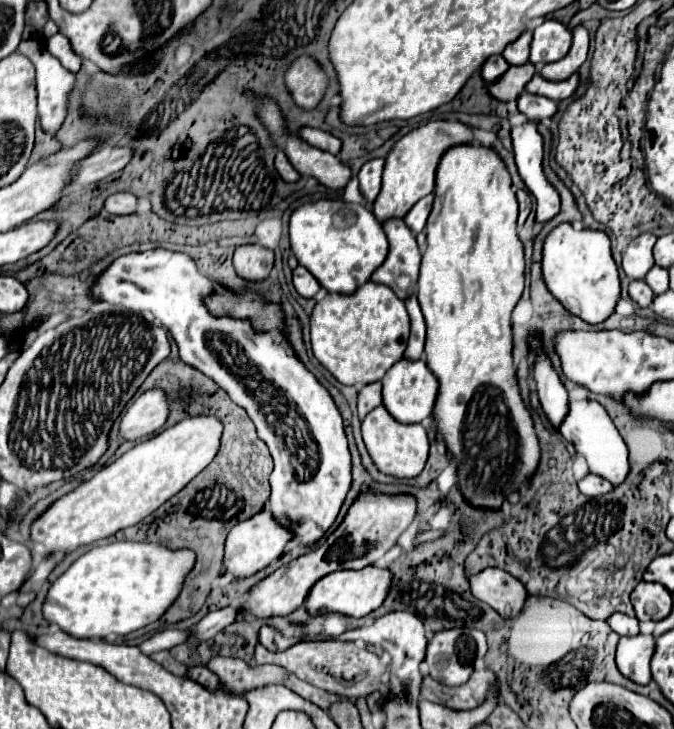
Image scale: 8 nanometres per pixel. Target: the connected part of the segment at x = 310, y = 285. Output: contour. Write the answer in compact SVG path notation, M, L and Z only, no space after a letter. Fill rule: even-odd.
M297 266L293 270L293 284L295 284L295 290L303 298L313 298L321 290L315 276L311 276L311 272L307 272L307 268L303 268L303 266Z

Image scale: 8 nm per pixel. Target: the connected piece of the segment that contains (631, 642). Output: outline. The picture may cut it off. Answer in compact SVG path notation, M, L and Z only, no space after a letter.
M623 636L617 646L617 668L623 676L637 684L649 684L651 682L651 670L649 660L655 650L653 636Z

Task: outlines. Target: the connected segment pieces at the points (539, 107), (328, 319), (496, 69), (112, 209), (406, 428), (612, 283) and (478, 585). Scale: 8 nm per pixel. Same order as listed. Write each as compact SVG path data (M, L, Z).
M523 92L517 100L519 112L523 112L529 120L533 122L541 122L545 118L553 118L557 114L557 104L549 98L543 96L535 96L529 92Z
M375 282L361 284L353 294L337 294L327 292L321 300L317 300L311 314L311 348L313 356L341 382L347 386L365 386L375 380L381 380L385 372L403 358L407 338L409 338L409 316L401 298L389 286L379 286Z
M497 54L497 56L491 56L487 62L485 62L485 66L483 66L483 70L481 70L481 76L487 80L487 82L493 82L493 80L497 80L503 72L507 72L507 60L501 56L501 54Z
M117 192L117 194L107 196L103 210L109 214L131 214L135 212L135 204L137 204L137 198L133 194Z
M381 404L377 410L371 410L371 414L367 414L367 418L361 422L361 430L365 446L381 472L397 478L413 478L423 470L429 454L429 438L427 430L421 424L395 422L395 418L391 418L387 408Z
M571 222L555 226L543 242L541 272L547 290L575 316L589 324L603 322L615 308L619 298L619 274L611 254L611 240L603 230L575 228Z
M487 568L469 576L469 586L475 598L487 602L503 618L517 616L527 598L523 584L499 568Z

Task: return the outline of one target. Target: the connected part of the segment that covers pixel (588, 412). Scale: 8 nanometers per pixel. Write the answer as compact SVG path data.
M573 400L569 406L569 414L565 422L561 424L561 434L567 442L575 446L575 450L587 460L591 474L599 474L601 478L607 478L613 486L619 486L625 482L629 474L629 460L627 460L627 446L607 416L605 408L595 400Z

